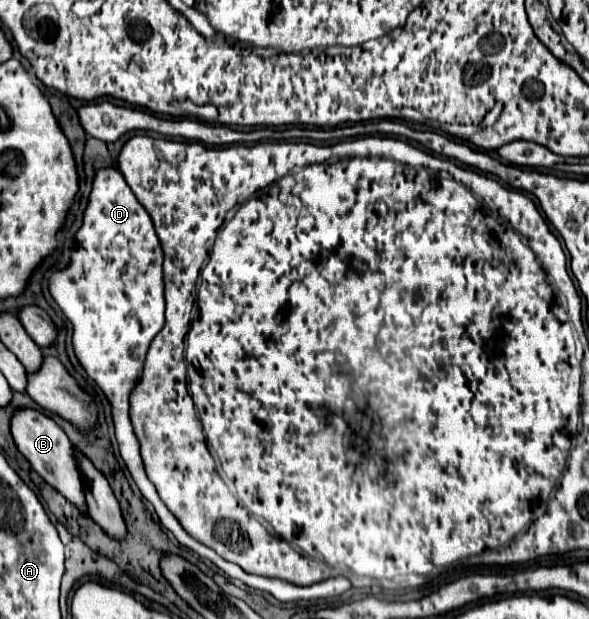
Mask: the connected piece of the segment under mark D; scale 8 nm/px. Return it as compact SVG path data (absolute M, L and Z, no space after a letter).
M117 168L95 170L93 188L89 194L89 204L83 212L83 224L75 234L75 248L71 250L71 262L65 270L57 270L49 278L49 292L59 304L63 314L73 324L73 352L87 372L87 376L101 388L105 398L111 402L115 438L119 442L121 458L127 464L131 478L147 498L161 524L177 538L181 546L191 548L201 558L217 564L227 576L241 580L253 590L269 592L279 602L297 602L297 600L319 600L341 596L351 588L351 582L343 576L329 578L311 586L295 586L275 578L261 578L247 574L233 562L223 560L215 550L197 542L185 532L179 520L167 510L161 502L155 486L149 482L143 462L139 456L139 444L133 436L133 426L129 420L129 394L139 382L143 372L143 360L149 348L149 342L165 324L165 298L163 298L163 250L159 238L153 230L151 216L145 212L141 202L133 196L131 188L125 184L125 178Z

